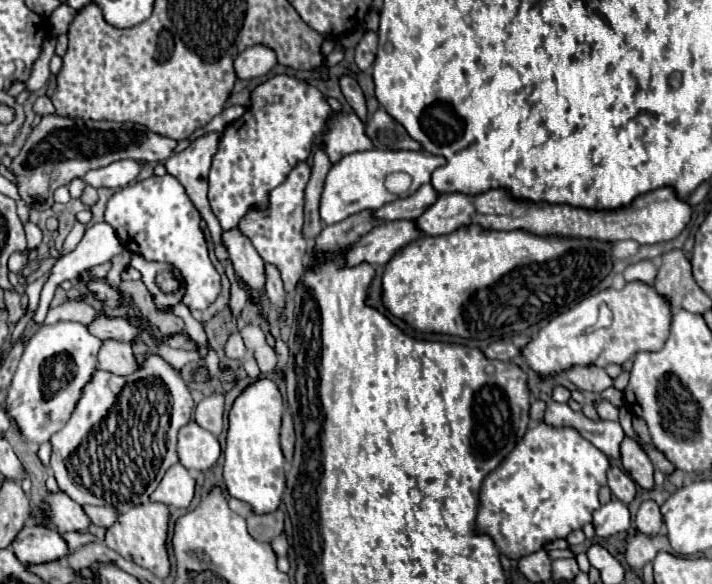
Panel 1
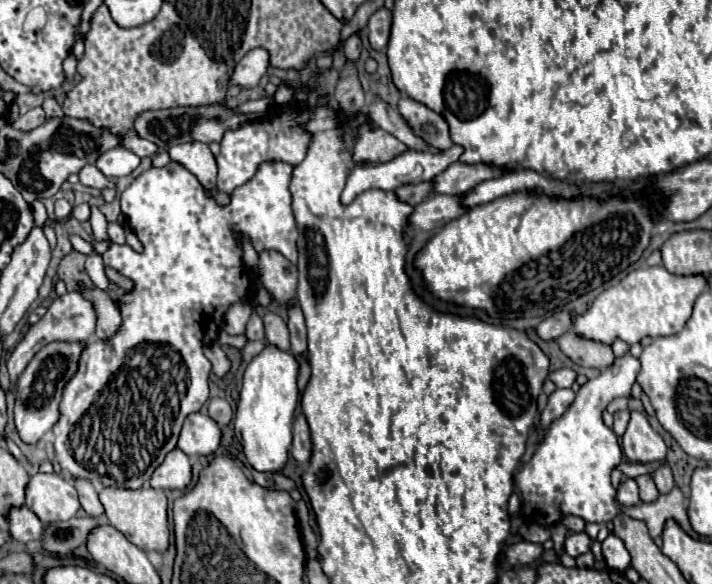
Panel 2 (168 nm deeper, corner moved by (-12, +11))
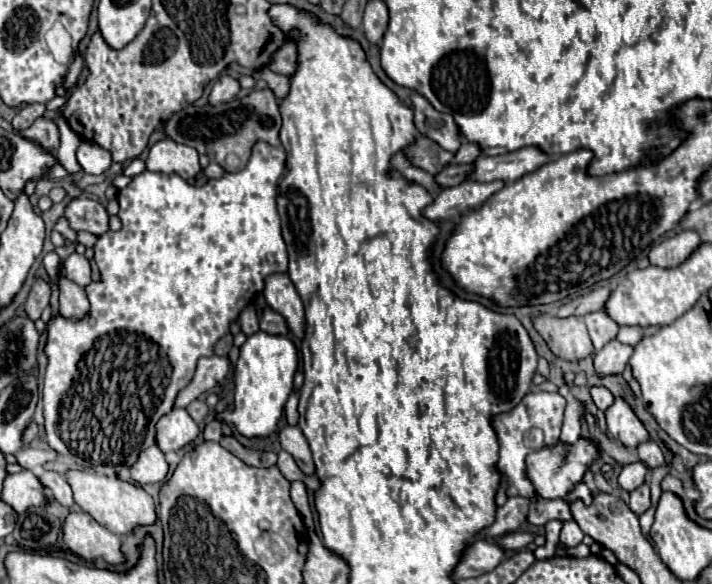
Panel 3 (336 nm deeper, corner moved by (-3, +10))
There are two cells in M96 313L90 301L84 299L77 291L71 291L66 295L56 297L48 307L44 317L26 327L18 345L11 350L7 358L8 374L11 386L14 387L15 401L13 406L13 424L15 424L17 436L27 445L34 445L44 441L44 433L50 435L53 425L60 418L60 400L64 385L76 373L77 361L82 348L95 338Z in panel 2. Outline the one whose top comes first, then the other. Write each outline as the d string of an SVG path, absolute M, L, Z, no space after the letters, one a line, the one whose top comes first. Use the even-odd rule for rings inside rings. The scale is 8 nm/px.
M71 291L66 295L56 297L53 303L48 307L44 317L37 321L35 324L31 324L26 327L21 340L18 345L11 350L7 358L8 374L11 379L11 386L14 387L18 376L31 361L32 357L36 353L40 352L45 345L52 344L53 341L62 341L68 343L75 342L91 342L96 341L95 338L95 325L96 325L96 313L90 301L84 299L77 291Z
M53 341L52 344L40 349L40 352L28 362L26 370L18 376L14 386L13 424L17 436L20 436L23 443L34 445L44 441L44 433L50 435L53 425L60 418L59 405L64 385L76 373L78 358L86 345L87 342Z

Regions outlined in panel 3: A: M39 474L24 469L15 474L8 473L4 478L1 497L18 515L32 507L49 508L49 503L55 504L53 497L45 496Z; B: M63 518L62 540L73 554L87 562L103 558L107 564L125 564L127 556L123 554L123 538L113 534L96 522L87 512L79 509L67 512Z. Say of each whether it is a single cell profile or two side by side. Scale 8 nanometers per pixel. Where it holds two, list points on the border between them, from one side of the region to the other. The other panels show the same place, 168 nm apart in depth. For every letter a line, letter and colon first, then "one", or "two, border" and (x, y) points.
A: one
B: one

